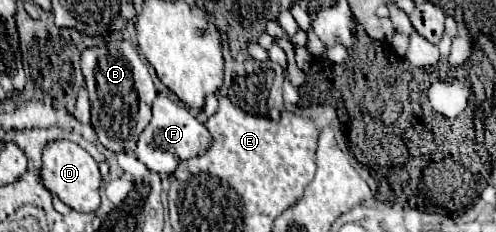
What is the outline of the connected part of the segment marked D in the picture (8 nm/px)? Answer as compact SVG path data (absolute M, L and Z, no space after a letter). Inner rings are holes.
M67 139L49 141L43 147L43 167L41 167L41 183L51 195L59 195L59 199L75 211L97 211L99 207L99 185L101 173L97 161L77 143Z

